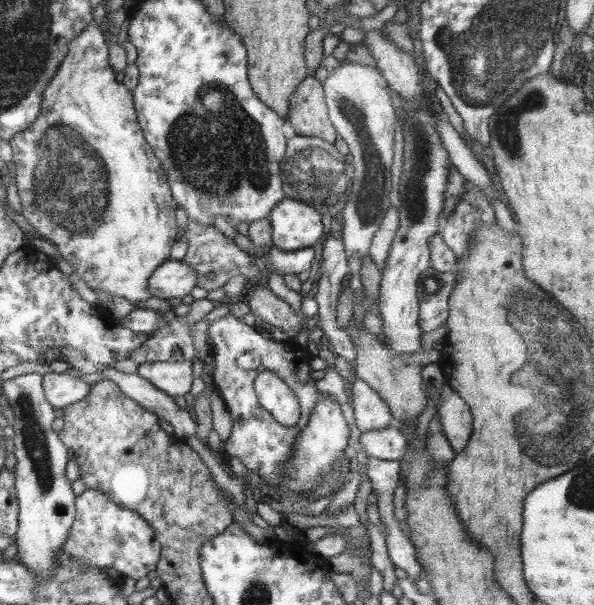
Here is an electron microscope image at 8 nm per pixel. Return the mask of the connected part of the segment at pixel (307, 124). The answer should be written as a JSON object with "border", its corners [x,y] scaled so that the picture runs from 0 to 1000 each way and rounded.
{"border":[[[529,124],[517,126],[492,155],[485,202],[498,223],[539,228],[561,240],[571,228],[557,203],[544,137]]]}

